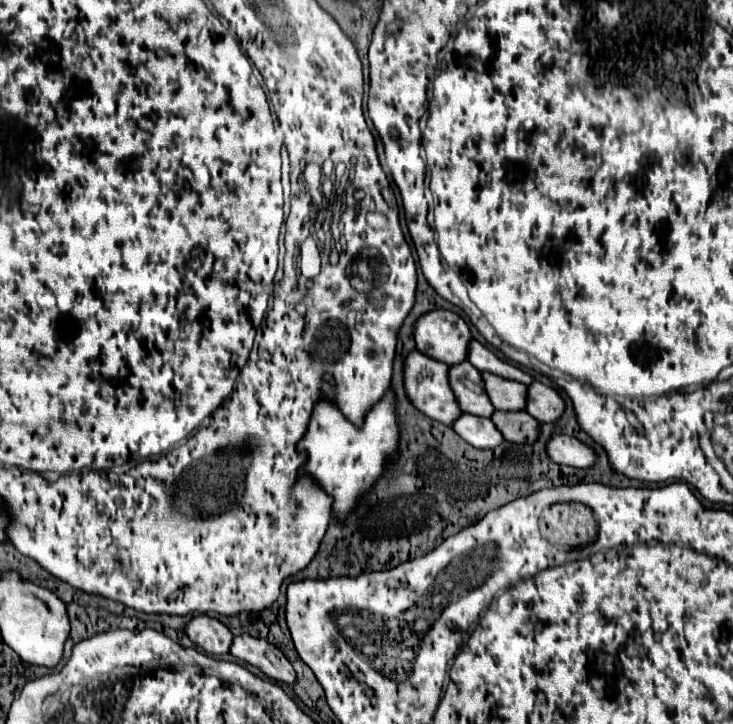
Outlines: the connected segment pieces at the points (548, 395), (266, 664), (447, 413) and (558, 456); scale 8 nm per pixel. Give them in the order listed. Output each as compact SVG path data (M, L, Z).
M534 382L528 386L528 406L526 412L532 414L538 422L556 422L566 410L564 398L552 386Z
M240 634L234 638L230 654L262 670L272 680L284 682L288 686L296 684L296 672L292 664L286 660L286 656L282 654L282 650L278 650L276 646L272 646L262 638Z
M418 350L410 352L410 356L406 358L404 362L404 384L406 384L406 392L412 400L412 404L424 412L426 416L430 416L432 420L438 420L442 424L454 424L460 416L462 416L462 410L458 406L458 400L450 388L450 382L448 382L448 370L450 366L444 364L444 362L438 362Z
M566 434L550 438L548 454L556 464L574 466L574 468L590 468L598 460L596 452L588 444Z

